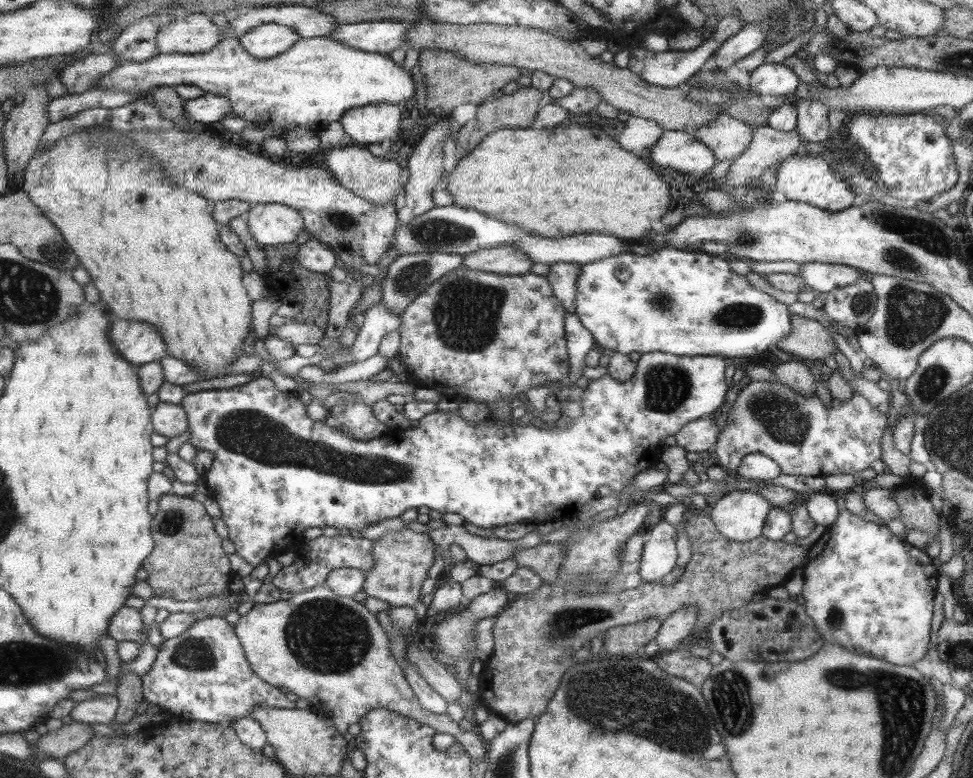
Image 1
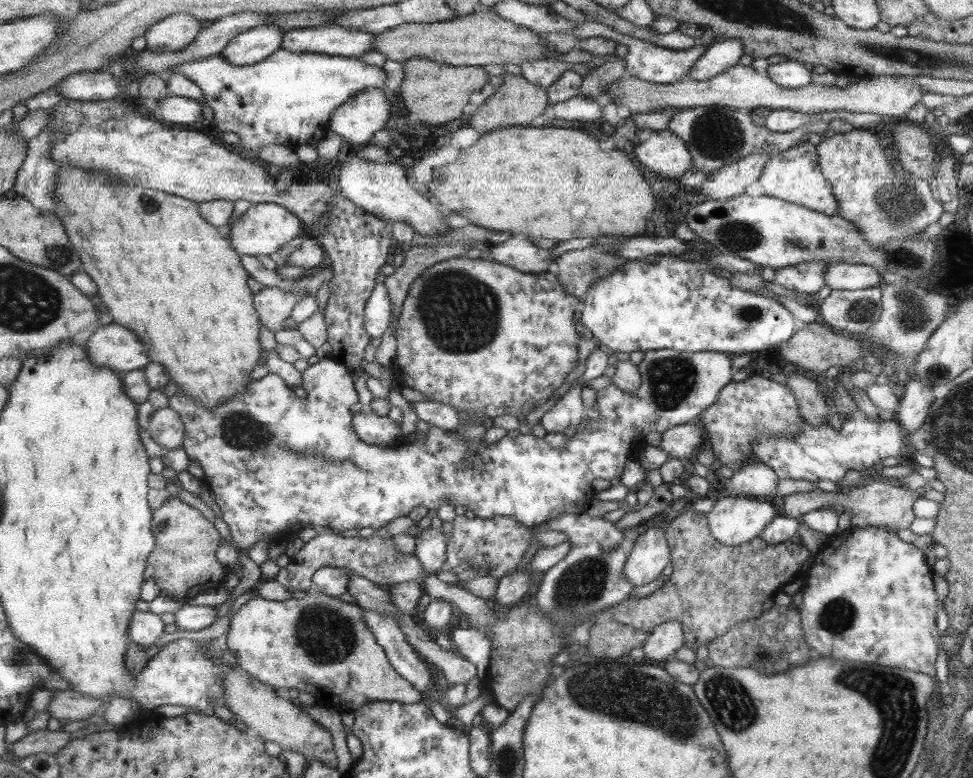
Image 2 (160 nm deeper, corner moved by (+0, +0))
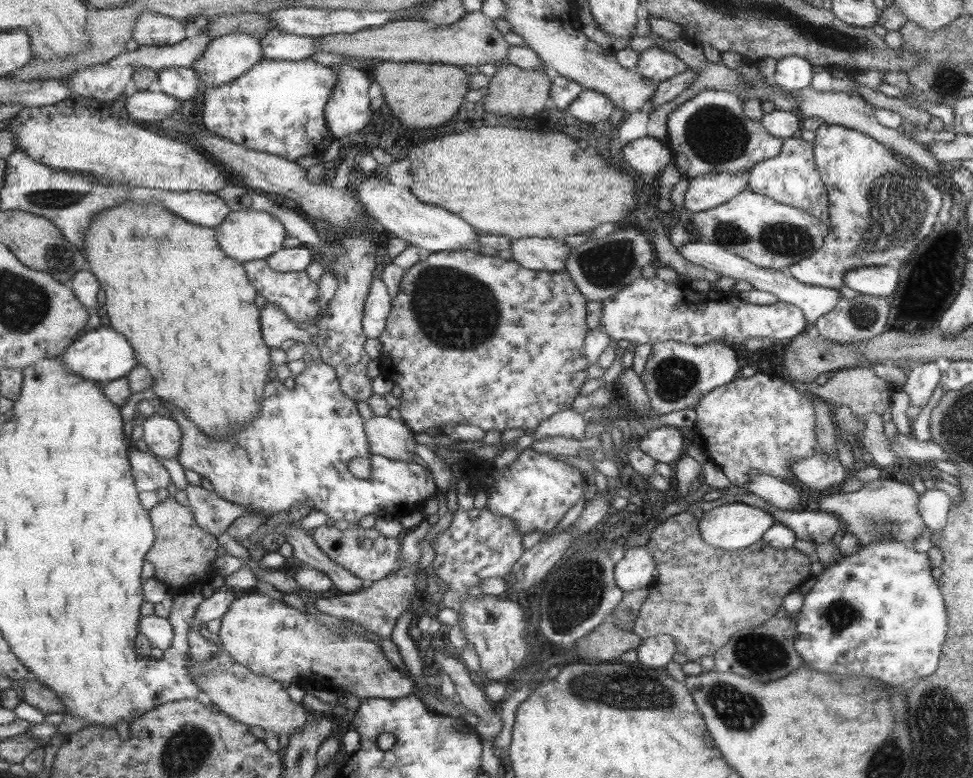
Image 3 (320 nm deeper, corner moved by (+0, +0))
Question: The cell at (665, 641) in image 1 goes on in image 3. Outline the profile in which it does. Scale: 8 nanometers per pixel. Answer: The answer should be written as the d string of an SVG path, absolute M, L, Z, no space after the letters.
M657 635L641 639L639 646L635 649L637 664L643 668L663 670L675 654L673 639L670 636Z

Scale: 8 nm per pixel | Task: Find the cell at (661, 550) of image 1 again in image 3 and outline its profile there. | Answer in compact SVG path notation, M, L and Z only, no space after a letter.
M645 546L629 547L614 564L614 583L623 591L649 587L653 582L654 559Z

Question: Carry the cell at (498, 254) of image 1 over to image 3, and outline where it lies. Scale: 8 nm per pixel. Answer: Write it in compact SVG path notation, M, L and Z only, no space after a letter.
M519 238L509 244L512 259L523 268L557 272L566 266L572 249L554 238Z

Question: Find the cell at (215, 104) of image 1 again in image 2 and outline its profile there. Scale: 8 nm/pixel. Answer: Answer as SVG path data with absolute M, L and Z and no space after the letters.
M169 96L157 103L154 116L166 124L193 124L203 118L203 105L190 98Z

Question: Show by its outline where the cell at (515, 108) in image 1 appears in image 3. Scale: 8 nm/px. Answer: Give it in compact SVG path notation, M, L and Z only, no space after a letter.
M499 64L495 74L489 78L488 87L485 88L483 106L491 114L503 116L531 116L539 112L550 97L551 75L531 69L526 71L514 64Z

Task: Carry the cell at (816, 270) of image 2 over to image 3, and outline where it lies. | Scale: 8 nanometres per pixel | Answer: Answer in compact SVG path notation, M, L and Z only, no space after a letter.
M821 123L814 131L812 144L814 163L827 192L827 232L821 247L806 259L790 266L791 276L803 284L835 289L844 285L844 274L855 268L882 267L893 260L903 264L913 248L933 230L933 222L938 217L937 210L942 206L941 192L927 180L921 180L910 168L897 162L895 156L874 137L857 129Z

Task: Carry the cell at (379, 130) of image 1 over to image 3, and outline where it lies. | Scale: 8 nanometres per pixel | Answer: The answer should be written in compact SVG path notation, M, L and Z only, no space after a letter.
M345 63L331 66L338 81L331 93L329 102L326 104L326 119L328 127L335 138L340 136L353 136L354 133L368 128L371 122L371 98L369 98L369 70L357 69L353 64Z

